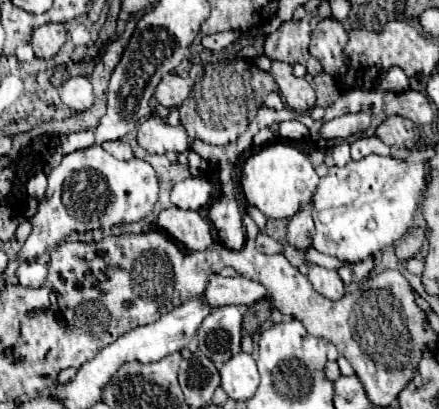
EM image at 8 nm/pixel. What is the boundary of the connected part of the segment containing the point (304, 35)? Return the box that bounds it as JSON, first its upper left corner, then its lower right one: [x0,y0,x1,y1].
[265,17,321,74]

